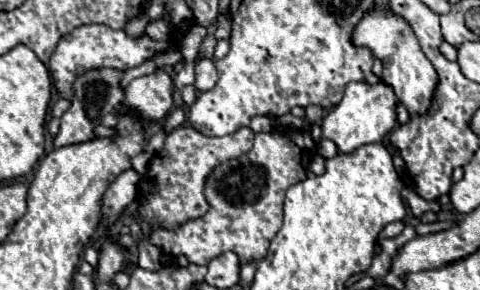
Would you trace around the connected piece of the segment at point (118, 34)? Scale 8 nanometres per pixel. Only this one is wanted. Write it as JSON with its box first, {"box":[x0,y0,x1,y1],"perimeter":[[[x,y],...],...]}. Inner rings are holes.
{"box":[49,23,193,99],"perimeter":[[[179,23],[175,27],[171,27],[171,33],[167,39],[163,41],[155,41],[151,39],[149,35],[139,35],[137,39],[129,37],[123,29],[119,31],[113,31],[111,27],[107,25],[83,25],[83,27],[77,27],[75,31],[71,31],[69,35],[65,35],[55,53],[51,55],[51,61],[49,61],[49,71],[51,71],[51,77],[53,77],[53,85],[55,89],[59,91],[59,95],[63,99],[71,99],[71,95],[75,93],[73,89],[73,83],[79,75],[83,75],[85,71],[91,71],[91,69],[115,69],[115,71],[125,71],[125,69],[131,69],[131,67],[137,67],[137,65],[143,65],[145,61],[153,59],[155,55],[163,53],[163,51],[171,51],[175,47],[181,47],[181,39],[183,35],[193,27],[193,23]]]}

